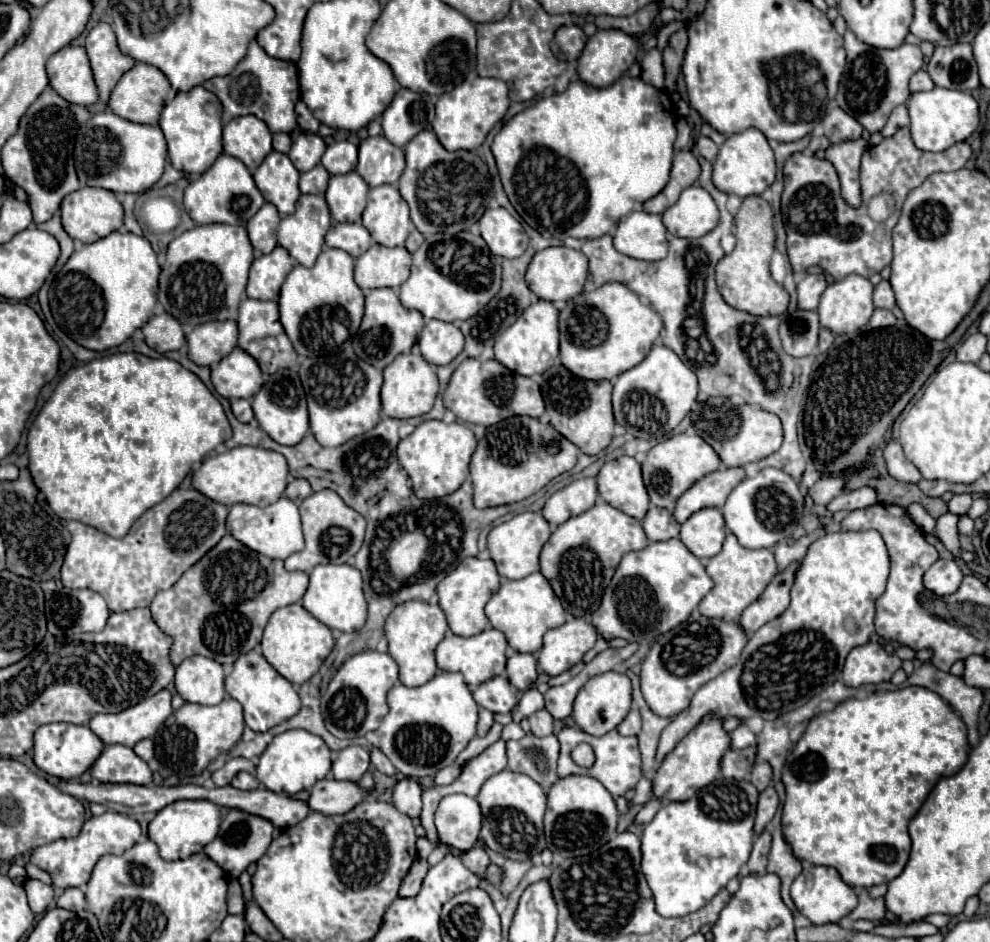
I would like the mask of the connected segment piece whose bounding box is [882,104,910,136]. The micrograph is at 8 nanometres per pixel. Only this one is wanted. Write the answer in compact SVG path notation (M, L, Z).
M902 104L902 106L898 106L898 108L892 110L892 114L890 114L890 118L888 118L888 122L886 122L884 130L882 130L882 136L892 136L898 128L908 126L908 124L910 124L908 110L906 110L906 106Z

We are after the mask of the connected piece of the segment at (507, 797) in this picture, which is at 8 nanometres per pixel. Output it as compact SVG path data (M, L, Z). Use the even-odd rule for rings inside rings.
M506 768L482 784L476 800L482 808L480 836L490 850L514 860L526 860L544 850L546 842L542 830L542 816L546 810L546 792L532 778Z

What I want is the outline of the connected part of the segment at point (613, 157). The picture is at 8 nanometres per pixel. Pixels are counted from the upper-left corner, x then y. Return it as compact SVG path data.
M624 74L602 90L590 88L584 82L572 82L562 94L542 98L516 114L502 126L492 142L502 186L514 210L528 226L546 238L604 236L622 216L630 214L636 204L650 200L668 182L676 128L674 114L666 104L672 104L666 92Z

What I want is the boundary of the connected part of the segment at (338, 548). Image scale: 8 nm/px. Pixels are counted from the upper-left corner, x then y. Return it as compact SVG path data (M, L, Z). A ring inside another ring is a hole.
M320 490L320 492L310 494L310 498L302 500L298 508L302 516L302 530L304 530L306 546L304 550L284 560L286 570L290 572L300 570L300 572L310 574L312 568L318 564L352 564L354 554L360 550L364 542L364 530L366 530L364 518L356 510L346 506L342 498L332 490Z

